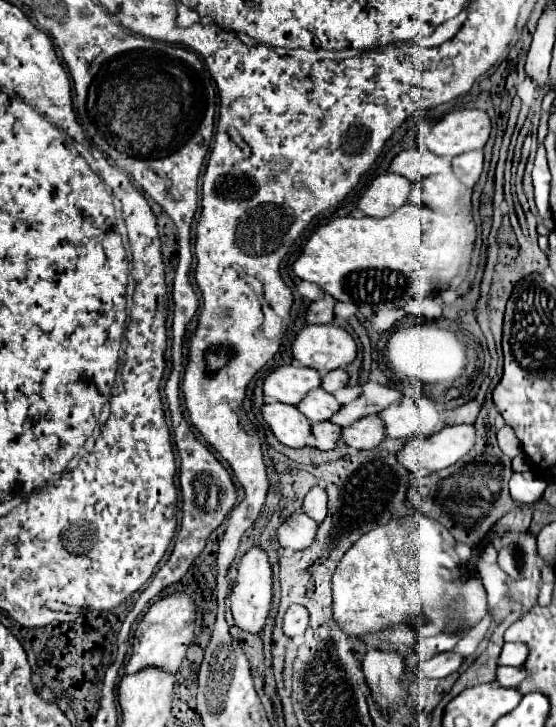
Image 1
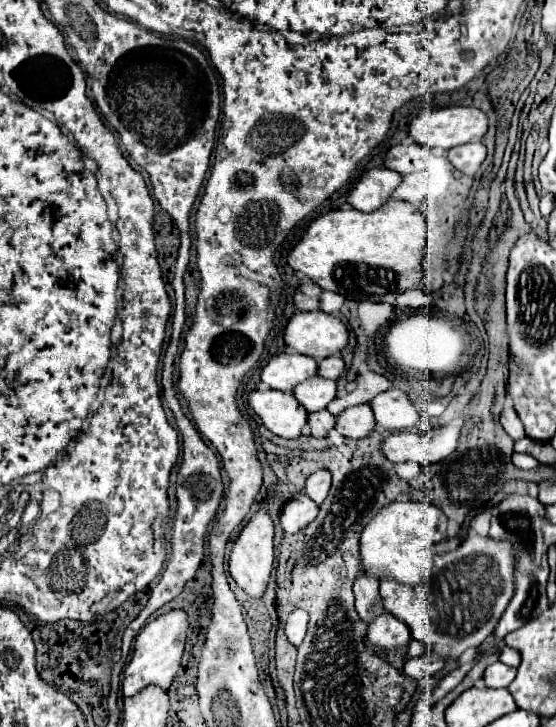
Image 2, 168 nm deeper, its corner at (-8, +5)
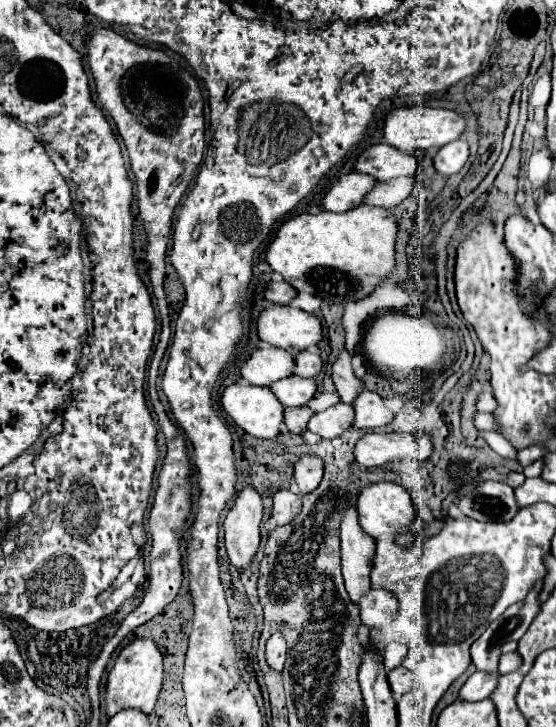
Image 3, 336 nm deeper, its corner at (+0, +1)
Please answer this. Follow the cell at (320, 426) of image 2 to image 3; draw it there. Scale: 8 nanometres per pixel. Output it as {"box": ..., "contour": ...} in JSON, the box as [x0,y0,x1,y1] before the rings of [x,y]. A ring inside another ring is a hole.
{"box":[284,406,312,434],"contour":[[[300,406],[300,408],[288,408],[284,412],[284,424],[288,426],[288,430],[292,434],[302,434],[308,426],[308,420],[312,418],[312,410],[308,406]]]}

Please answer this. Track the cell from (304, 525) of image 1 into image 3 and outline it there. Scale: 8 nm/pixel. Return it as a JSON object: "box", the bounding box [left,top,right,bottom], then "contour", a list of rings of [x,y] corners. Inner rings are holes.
{"box":[272,490,302,526],"contour":[[[278,490],[274,494],[274,506],[272,506],[272,518],[278,526],[290,524],[302,510],[302,498],[300,494],[292,490]]]}

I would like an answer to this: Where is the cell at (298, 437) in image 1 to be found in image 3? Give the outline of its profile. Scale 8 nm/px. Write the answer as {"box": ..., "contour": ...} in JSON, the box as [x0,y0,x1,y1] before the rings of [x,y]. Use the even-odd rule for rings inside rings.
{"box":[222,384,284,438],"contour":[[[232,384],[222,394],[222,406],[232,420],[256,438],[276,438],[284,424],[284,406],[270,388]]]}

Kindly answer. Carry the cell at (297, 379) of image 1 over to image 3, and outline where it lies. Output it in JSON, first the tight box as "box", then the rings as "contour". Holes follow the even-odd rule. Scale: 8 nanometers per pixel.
{"box":[242,346,294,386],"contour":[[[262,346],[242,364],[242,378],[252,386],[270,386],[276,380],[294,374],[294,356],[282,348]]]}

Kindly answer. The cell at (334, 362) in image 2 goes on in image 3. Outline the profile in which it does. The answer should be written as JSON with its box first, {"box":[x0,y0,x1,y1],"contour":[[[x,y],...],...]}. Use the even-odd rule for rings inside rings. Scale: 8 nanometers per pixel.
{"box":[294,350,322,378],"contour":[[[318,350],[300,352],[296,356],[296,370],[294,370],[294,374],[304,376],[304,378],[314,378],[314,376],[318,376],[320,370],[322,370],[322,358],[320,358]]]}

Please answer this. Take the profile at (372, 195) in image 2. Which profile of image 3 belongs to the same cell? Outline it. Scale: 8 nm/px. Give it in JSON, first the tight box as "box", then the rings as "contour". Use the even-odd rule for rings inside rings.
{"box":[322,172,376,212],"contour":[[[350,172],[340,176],[340,180],[326,192],[322,204],[330,212],[348,212],[364,202],[364,196],[376,186],[376,180],[368,174]]]}

